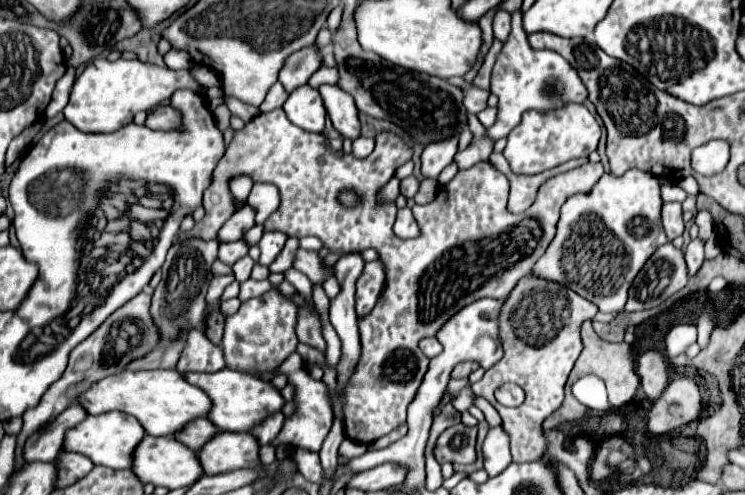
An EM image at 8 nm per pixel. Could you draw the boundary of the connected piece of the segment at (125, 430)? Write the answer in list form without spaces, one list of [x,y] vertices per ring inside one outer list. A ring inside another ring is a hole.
[[[105,412],[99,416],[87,416],[83,424],[71,428],[65,436],[65,450],[67,452],[81,452],[93,460],[93,464],[101,464],[113,470],[125,470],[133,466],[133,452],[137,444],[143,440],[145,430],[135,420],[135,416],[127,416],[125,412]]]

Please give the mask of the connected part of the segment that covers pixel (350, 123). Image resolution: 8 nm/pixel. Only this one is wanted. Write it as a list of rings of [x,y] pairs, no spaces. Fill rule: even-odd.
[[[323,84],[319,86],[319,92],[323,96],[327,114],[335,126],[335,130],[345,138],[359,138],[361,136],[361,120],[359,110],[355,108],[355,100],[343,92],[339,86]]]

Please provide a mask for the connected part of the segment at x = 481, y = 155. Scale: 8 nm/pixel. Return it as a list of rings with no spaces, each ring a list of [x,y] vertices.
[[[469,114],[469,130],[473,132],[473,140],[471,144],[465,148],[465,152],[459,152],[455,156],[459,168],[469,168],[481,160],[489,160],[491,152],[493,152],[493,138],[487,138],[487,128],[477,120],[475,114]]]

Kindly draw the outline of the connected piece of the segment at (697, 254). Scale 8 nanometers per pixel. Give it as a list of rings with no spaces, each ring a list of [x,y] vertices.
[[[701,238],[691,240],[685,250],[685,260],[689,266],[689,274],[695,274],[701,268],[701,264],[705,262],[705,240],[701,240]]]

